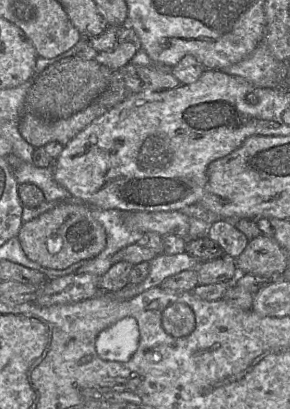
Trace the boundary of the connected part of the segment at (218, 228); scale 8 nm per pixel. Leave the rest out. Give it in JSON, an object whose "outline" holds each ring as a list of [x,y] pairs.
{"outline":[[[218,220],[213,223],[209,227],[206,237],[218,244],[224,252],[224,257],[232,260],[239,257],[249,241],[230,220]]]}

